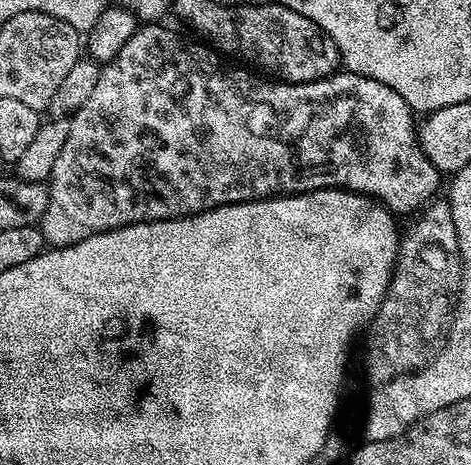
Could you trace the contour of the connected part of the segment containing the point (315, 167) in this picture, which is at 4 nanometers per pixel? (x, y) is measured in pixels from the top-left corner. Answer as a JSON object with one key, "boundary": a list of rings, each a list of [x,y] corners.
{"boundary":[[[146,23],[134,32],[128,43],[124,43],[116,59],[102,65],[102,74],[100,79],[96,79],[96,88],[88,98],[88,103],[84,103],[84,107],[80,107],[69,118],[68,139],[60,150],[48,178],[48,207],[42,216],[40,228],[50,249],[72,247],[76,243],[84,243],[84,239],[92,239],[101,233],[111,233],[114,229],[123,229],[126,225],[139,225],[145,221],[175,221],[178,217],[194,217],[197,213],[221,205],[260,201],[275,195],[311,193],[317,189],[349,189],[351,193],[363,193],[365,197],[381,201],[395,215],[417,214],[435,200],[434,192],[437,191],[440,180],[438,168],[431,163],[428,155],[424,155],[418,142],[415,110],[411,109],[408,103],[404,103],[404,99],[396,95],[392,87],[384,87],[384,83],[376,79],[349,71],[338,71],[319,81],[299,85],[283,83],[277,79],[263,79],[249,68],[233,69],[232,66],[225,65],[230,63],[223,60],[215,50],[189,36],[186,37],[165,29],[162,23]]]}

